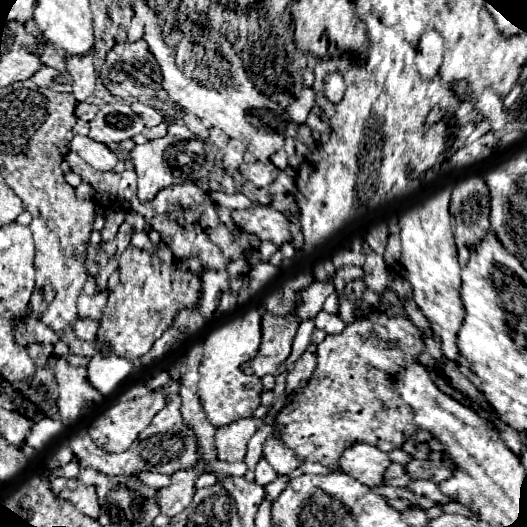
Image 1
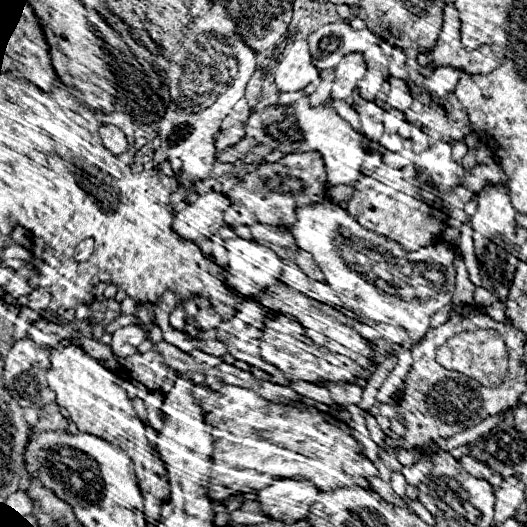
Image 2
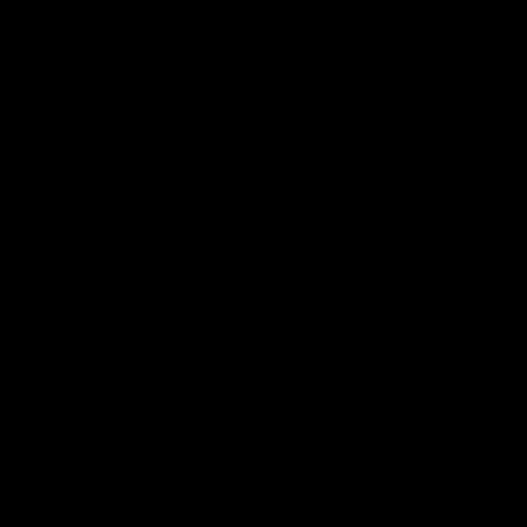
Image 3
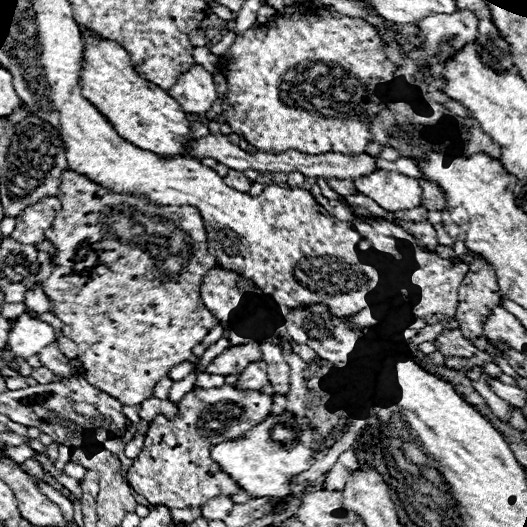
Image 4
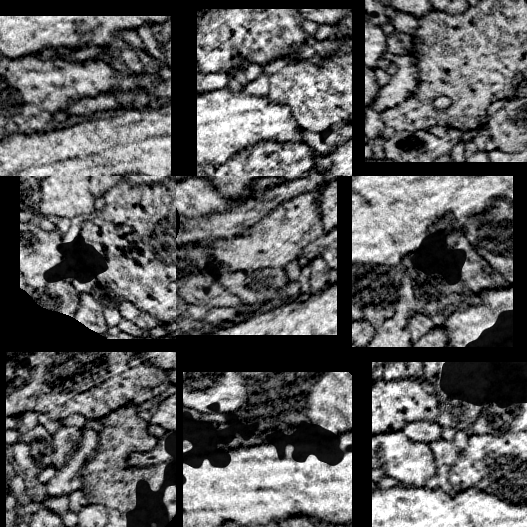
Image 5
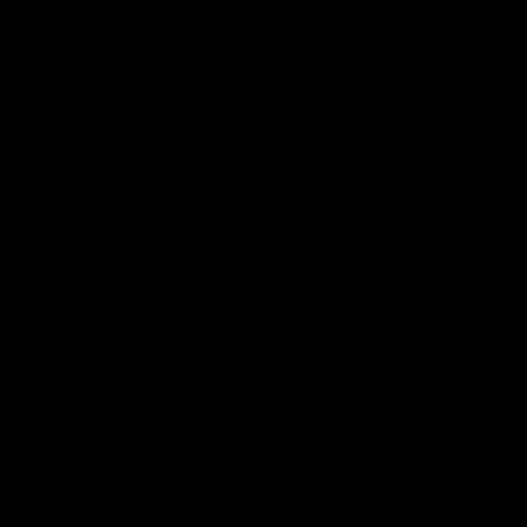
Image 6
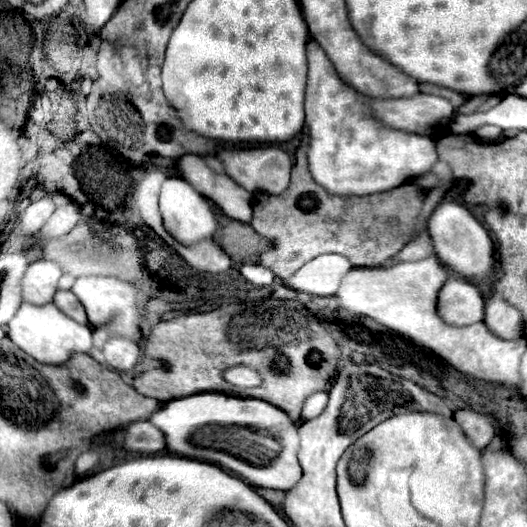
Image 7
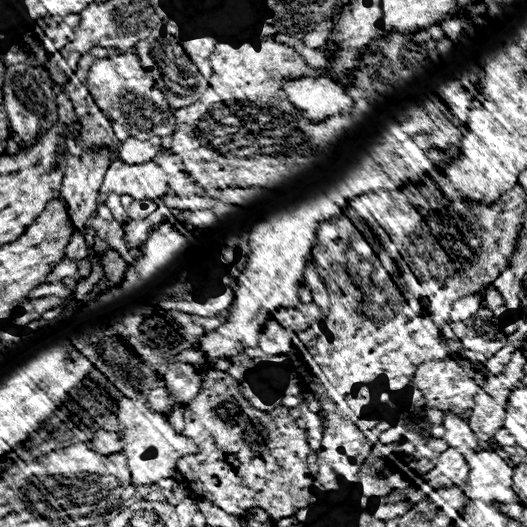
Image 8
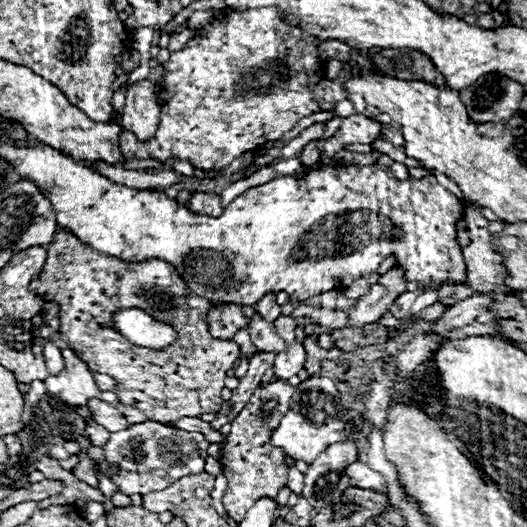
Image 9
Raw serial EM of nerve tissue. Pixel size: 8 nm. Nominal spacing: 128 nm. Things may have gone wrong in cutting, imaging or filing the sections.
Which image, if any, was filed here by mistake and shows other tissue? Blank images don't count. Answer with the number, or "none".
7

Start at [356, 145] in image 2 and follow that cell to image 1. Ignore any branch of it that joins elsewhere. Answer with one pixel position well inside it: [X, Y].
[181, 156]

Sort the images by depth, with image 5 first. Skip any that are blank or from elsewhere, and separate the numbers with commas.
5, 8, 4, 9, 1, 2

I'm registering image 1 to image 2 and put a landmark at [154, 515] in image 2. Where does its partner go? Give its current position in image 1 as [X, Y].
[485, 418]

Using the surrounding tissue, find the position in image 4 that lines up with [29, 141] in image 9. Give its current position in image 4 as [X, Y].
[64, 77]

